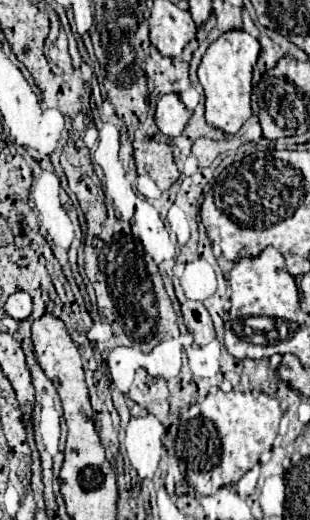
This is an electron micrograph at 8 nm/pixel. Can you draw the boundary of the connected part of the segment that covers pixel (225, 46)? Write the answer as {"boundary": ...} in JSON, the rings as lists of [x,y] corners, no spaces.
{"boundary":[[[229,30],[219,36],[205,52],[197,70],[201,86],[205,88],[205,120],[229,134],[235,134],[245,120],[251,118],[253,68],[261,54],[261,44],[245,30]]]}

